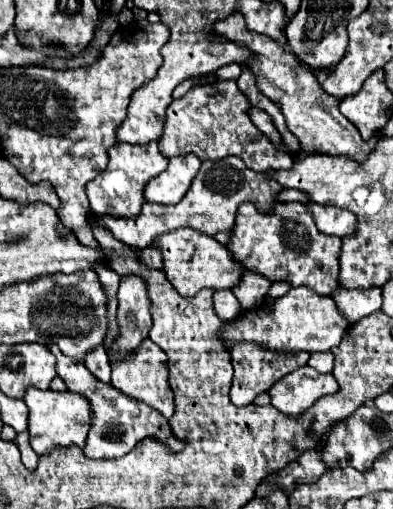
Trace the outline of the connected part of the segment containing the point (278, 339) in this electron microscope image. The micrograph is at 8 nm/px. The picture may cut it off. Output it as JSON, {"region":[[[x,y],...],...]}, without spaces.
{"region":[[[298,286],[298,288],[290,288],[282,298],[278,298],[272,312],[264,312],[262,308],[244,312],[244,316],[238,322],[224,328],[222,340],[260,342],[276,352],[300,352],[300,350],[324,352],[340,344],[348,328],[350,322],[344,318],[344,314],[338,310],[336,302],[330,296],[320,296],[308,286]]]}

